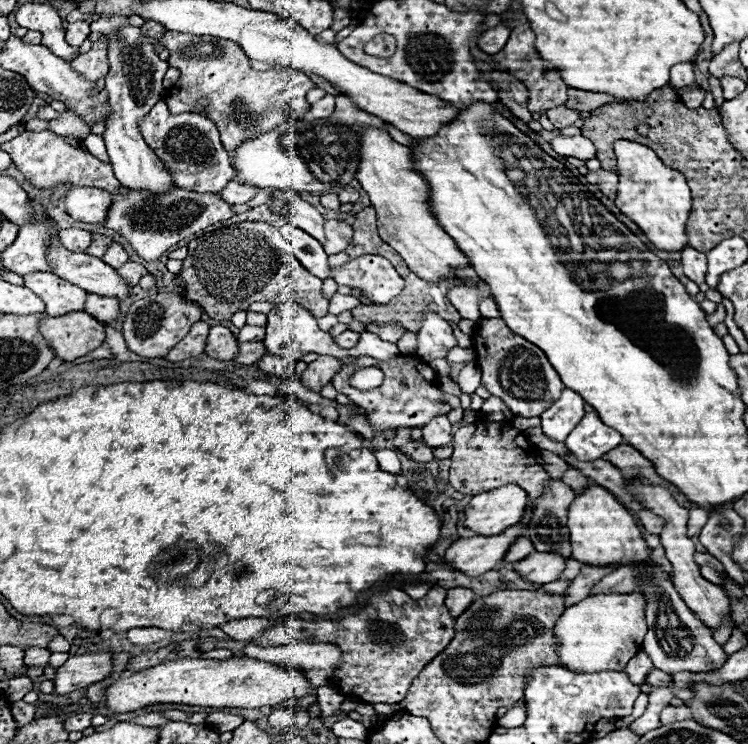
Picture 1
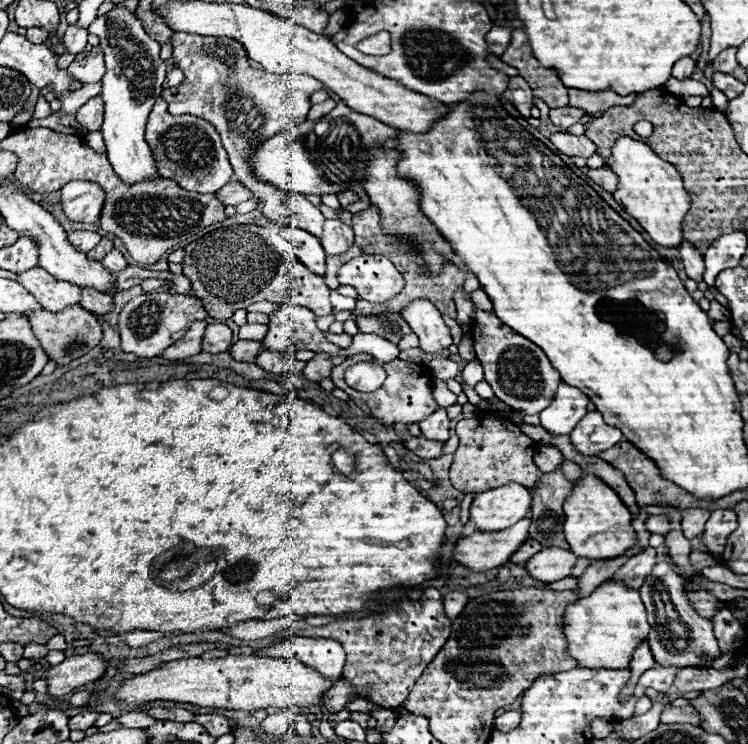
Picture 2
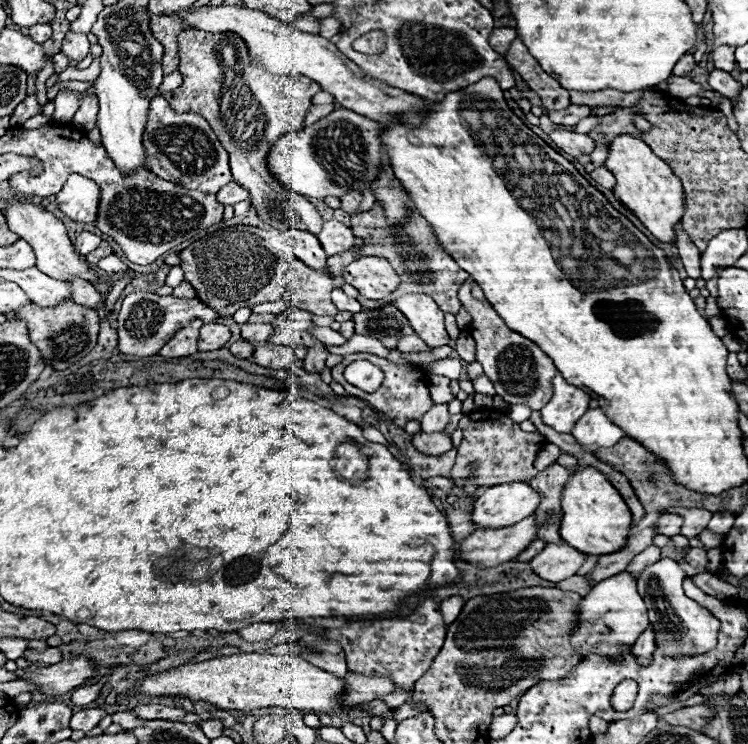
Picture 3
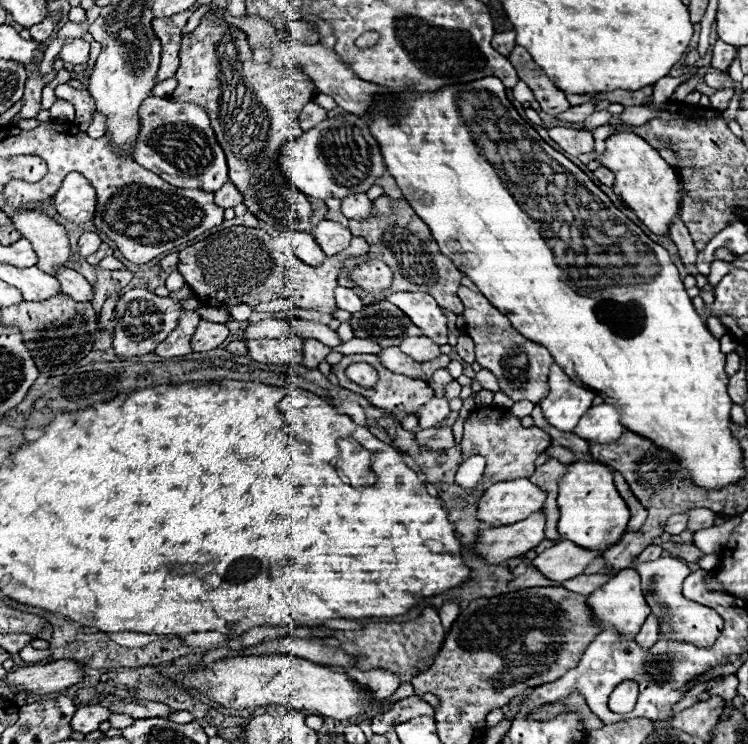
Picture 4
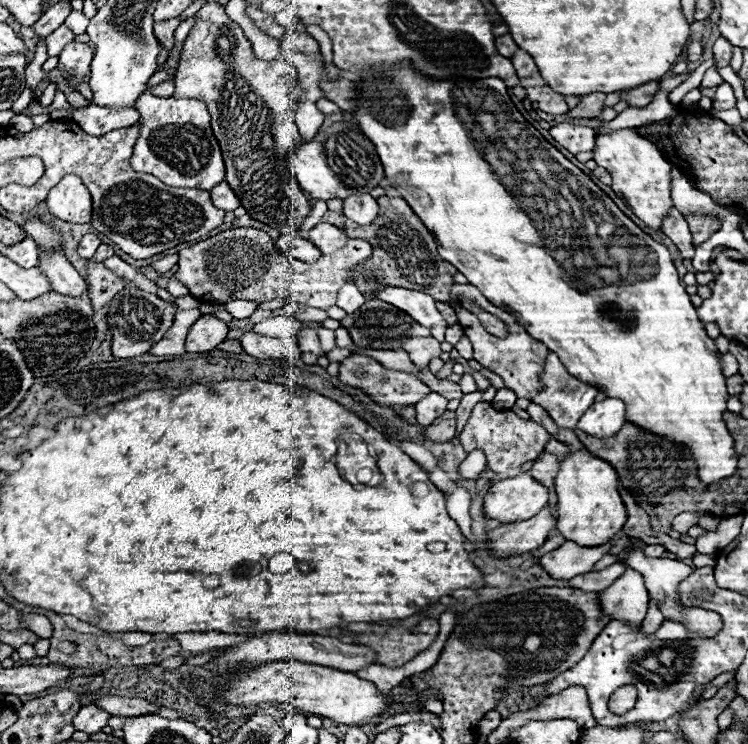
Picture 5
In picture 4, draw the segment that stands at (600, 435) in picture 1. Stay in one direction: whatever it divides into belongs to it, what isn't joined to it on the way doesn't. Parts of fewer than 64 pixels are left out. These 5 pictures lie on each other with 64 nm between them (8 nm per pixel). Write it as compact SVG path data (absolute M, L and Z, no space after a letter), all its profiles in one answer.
M612 404L592 406L578 422L574 432L590 442L614 442L624 432L620 424L620 408Z

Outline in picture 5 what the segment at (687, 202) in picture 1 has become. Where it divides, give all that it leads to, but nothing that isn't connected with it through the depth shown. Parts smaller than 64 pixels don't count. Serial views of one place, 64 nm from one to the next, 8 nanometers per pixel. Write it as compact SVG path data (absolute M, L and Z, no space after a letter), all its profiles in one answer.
M632 128L614 130L608 134L596 134L594 160L598 166L606 168L612 176L612 190L624 196L632 212L650 228L660 230L662 218L672 208L670 200L670 164L664 160L656 144L640 136Z

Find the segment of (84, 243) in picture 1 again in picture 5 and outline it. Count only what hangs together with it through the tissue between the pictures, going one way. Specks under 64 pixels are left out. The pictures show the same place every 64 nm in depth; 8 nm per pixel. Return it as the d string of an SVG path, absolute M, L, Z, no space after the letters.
M86 234L82 240L80 240L80 244L78 244L78 254L82 256L82 258L92 258L94 254L96 254L96 248L100 246L102 242L100 242L100 238L96 236L96 234Z

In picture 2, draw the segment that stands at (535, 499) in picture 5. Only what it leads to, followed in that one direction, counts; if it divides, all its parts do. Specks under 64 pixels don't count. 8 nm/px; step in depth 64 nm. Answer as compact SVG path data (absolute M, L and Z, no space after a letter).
M510 482L476 494L470 506L470 522L476 530L498 532L526 518L532 508L532 492L522 484Z

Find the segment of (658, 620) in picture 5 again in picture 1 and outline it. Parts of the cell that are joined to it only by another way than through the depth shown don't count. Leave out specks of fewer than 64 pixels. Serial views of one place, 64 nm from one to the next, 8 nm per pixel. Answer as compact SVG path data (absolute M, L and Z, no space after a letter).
M640 650L624 668L624 672L628 674L628 678L634 684L644 684L644 678L648 676L648 672L652 672L652 660L648 660L648 654L644 650Z

